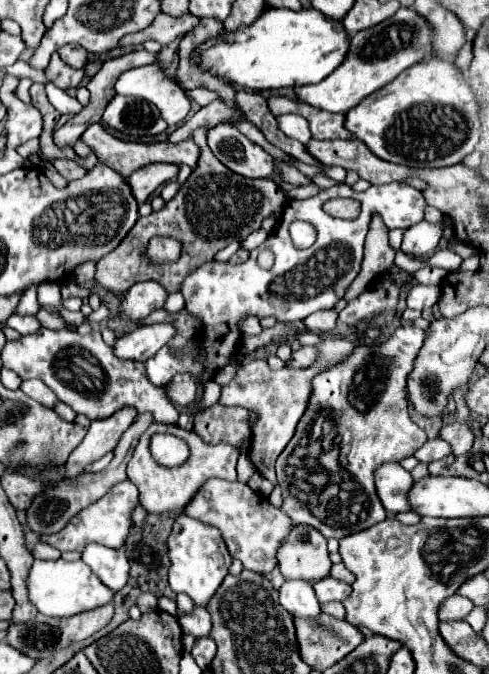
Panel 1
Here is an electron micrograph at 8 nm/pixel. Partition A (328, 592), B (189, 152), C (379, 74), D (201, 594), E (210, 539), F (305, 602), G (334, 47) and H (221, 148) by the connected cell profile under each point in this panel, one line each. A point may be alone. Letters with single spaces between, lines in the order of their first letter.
A
B
C
D E
F
G
H

